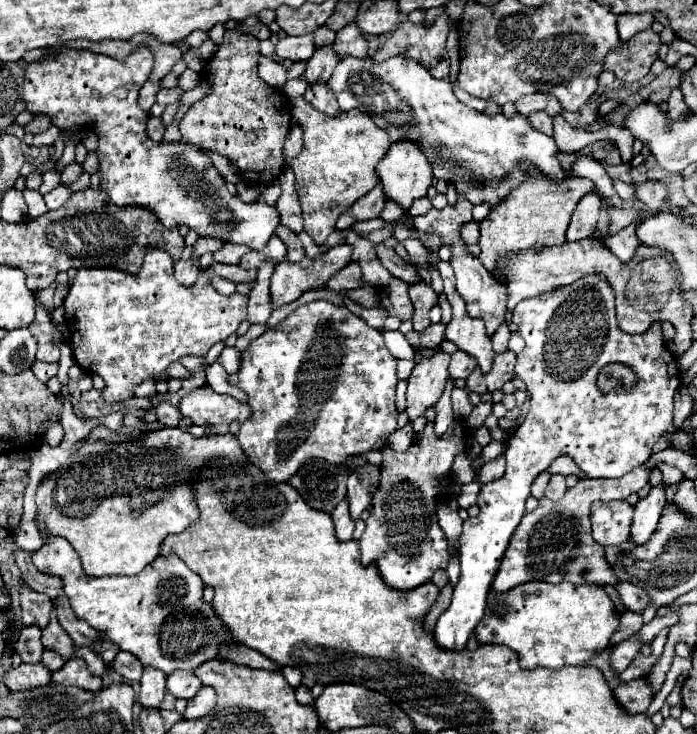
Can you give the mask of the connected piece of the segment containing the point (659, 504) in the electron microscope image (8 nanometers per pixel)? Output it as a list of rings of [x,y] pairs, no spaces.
[[[665,482],[653,486],[649,496],[639,500],[639,504],[635,506],[635,516],[633,516],[633,526],[631,526],[631,538],[635,542],[645,542],[655,530],[659,514],[667,502],[665,488],[667,488]]]

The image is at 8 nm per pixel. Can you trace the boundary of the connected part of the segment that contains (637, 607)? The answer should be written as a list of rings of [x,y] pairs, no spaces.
[[[619,582],[617,592],[619,592],[625,608],[631,610],[631,612],[639,612],[639,614],[641,614],[641,612],[651,604],[649,594],[647,594],[643,588],[633,586],[631,582]]]

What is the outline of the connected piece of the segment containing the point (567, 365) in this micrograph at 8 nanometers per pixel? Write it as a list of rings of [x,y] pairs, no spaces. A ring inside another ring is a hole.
[[[589,274],[569,286],[559,286],[549,292],[543,292],[533,298],[521,300],[513,310],[513,324],[525,338],[525,348],[517,356],[515,374],[525,382],[527,392],[531,392],[531,410],[527,412],[525,422],[517,432],[507,440],[507,468],[499,480],[487,482],[481,486],[477,506],[479,516],[467,518],[463,524],[463,534],[459,538],[461,554],[461,576],[453,586],[451,606],[439,616],[435,624],[435,640],[441,648],[463,650],[467,638],[479,624],[485,612],[487,594],[503,560],[503,554],[509,546],[509,540],[525,516],[525,502],[529,498],[529,488],[539,472],[547,470],[557,456],[569,456],[575,464],[587,474],[587,478],[621,478],[629,470],[641,466],[651,456],[653,444],[667,432],[673,422],[673,396],[681,386],[679,368],[675,356],[663,346],[661,324],[653,322],[643,334],[627,334],[617,326],[615,314],[615,290],[607,278],[599,274]],[[607,362],[627,362],[635,370],[639,384],[633,390],[617,390],[601,394],[595,380],[597,372]]]

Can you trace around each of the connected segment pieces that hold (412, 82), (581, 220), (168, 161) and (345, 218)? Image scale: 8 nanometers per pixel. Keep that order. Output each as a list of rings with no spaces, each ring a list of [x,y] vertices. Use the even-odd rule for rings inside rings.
[[[347,56],[347,58],[339,60],[339,64],[329,80],[329,86],[333,88],[343,112],[359,108],[361,112],[369,114],[377,122],[379,128],[385,128],[389,132],[391,142],[397,142],[401,138],[419,138],[417,142],[421,142],[425,146],[427,158],[431,158],[435,178],[455,182],[457,192],[467,194],[471,204],[489,202],[491,206],[495,206],[501,198],[505,198],[509,194],[509,190],[515,188],[519,184],[519,180],[523,180],[523,174],[515,168],[519,160],[529,160],[531,164],[537,166],[537,170],[543,170],[543,174],[547,174],[549,178],[563,178],[565,176],[559,160],[555,158],[557,144],[551,136],[545,136],[545,134],[537,132],[535,128],[531,128],[527,118],[521,114],[517,114],[513,118],[505,118],[503,114],[495,114],[489,118],[483,112],[477,112],[477,110],[461,104],[455,98],[449,80],[433,78],[413,58],[393,56],[385,62],[375,62],[369,56],[365,56],[365,58]]]
[[[589,192],[579,200],[567,228],[567,242],[583,240],[585,236],[589,238],[589,234],[595,230],[599,220],[599,206],[601,206],[601,198],[595,192]]]
[[[145,46],[145,48],[139,48],[139,50],[137,50],[135,54],[131,54],[125,62],[117,62],[117,60],[107,58],[107,56],[103,56],[103,54],[93,54],[93,52],[89,52],[89,50],[57,48],[57,50],[51,50],[51,52],[47,54],[45,60],[35,62],[35,64],[29,64],[27,74],[25,74],[25,84],[23,84],[23,86],[25,86],[25,88],[23,88],[23,100],[27,102],[27,110],[29,110],[29,112],[51,116],[51,118],[53,118],[53,124],[59,126],[61,130],[67,130],[67,128],[71,128],[71,126],[85,126],[85,124],[91,124],[91,128],[93,128],[95,134],[99,136],[99,148],[97,148],[97,150],[99,150],[99,164],[101,164],[101,166],[99,166],[99,172],[101,172],[101,188],[109,194],[109,198],[111,198],[113,204],[117,204],[117,206],[133,206],[133,204],[147,206],[147,208],[151,208],[151,210],[157,212],[159,220],[161,220],[163,226],[167,226],[167,228],[171,228],[171,226],[183,226],[183,224],[185,224],[185,226],[197,230],[199,236],[221,238],[221,240],[225,240],[225,242],[239,242],[239,244],[247,244],[247,246],[253,248],[253,250],[263,250],[265,244],[267,244],[267,240],[269,240],[271,234],[275,232],[275,228],[279,226],[279,212],[277,212],[273,206],[269,206],[269,204],[265,204],[265,202],[261,202],[261,200],[257,200],[257,202],[253,202],[253,204],[247,204],[247,202],[243,202],[243,200],[237,198],[237,196],[227,196],[227,194],[215,192],[215,184],[209,184],[209,178],[211,178],[211,176],[217,176],[217,174],[211,174],[209,170],[215,170],[215,168],[213,168],[211,160],[209,160],[205,154],[201,154],[197,148],[193,148],[191,144],[187,144],[187,142],[153,142],[153,140],[147,138],[145,126],[147,126],[149,114],[143,112],[143,110],[137,106],[137,94],[139,94],[139,88],[143,86],[143,82],[147,80],[147,74],[151,74],[151,66],[153,66],[153,56],[151,56],[151,52],[147,50],[147,46]]]
[[[377,184],[369,194],[365,194],[363,198],[359,198],[351,210],[343,212],[339,216],[339,222],[337,222],[337,228],[339,230],[347,230],[349,226],[353,226],[357,220],[371,220],[371,218],[379,218],[383,206],[385,206],[387,198],[383,194],[383,186]]]

